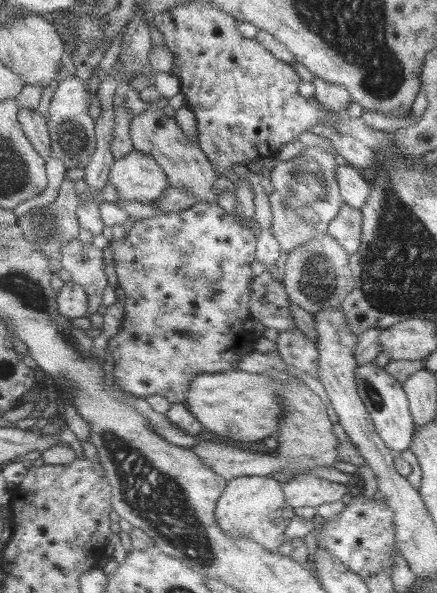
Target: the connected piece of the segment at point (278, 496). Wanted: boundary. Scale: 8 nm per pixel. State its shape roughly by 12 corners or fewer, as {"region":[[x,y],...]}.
{"region":[[273,476],[231,480],[216,512],[233,539],[279,552],[297,516]]}

